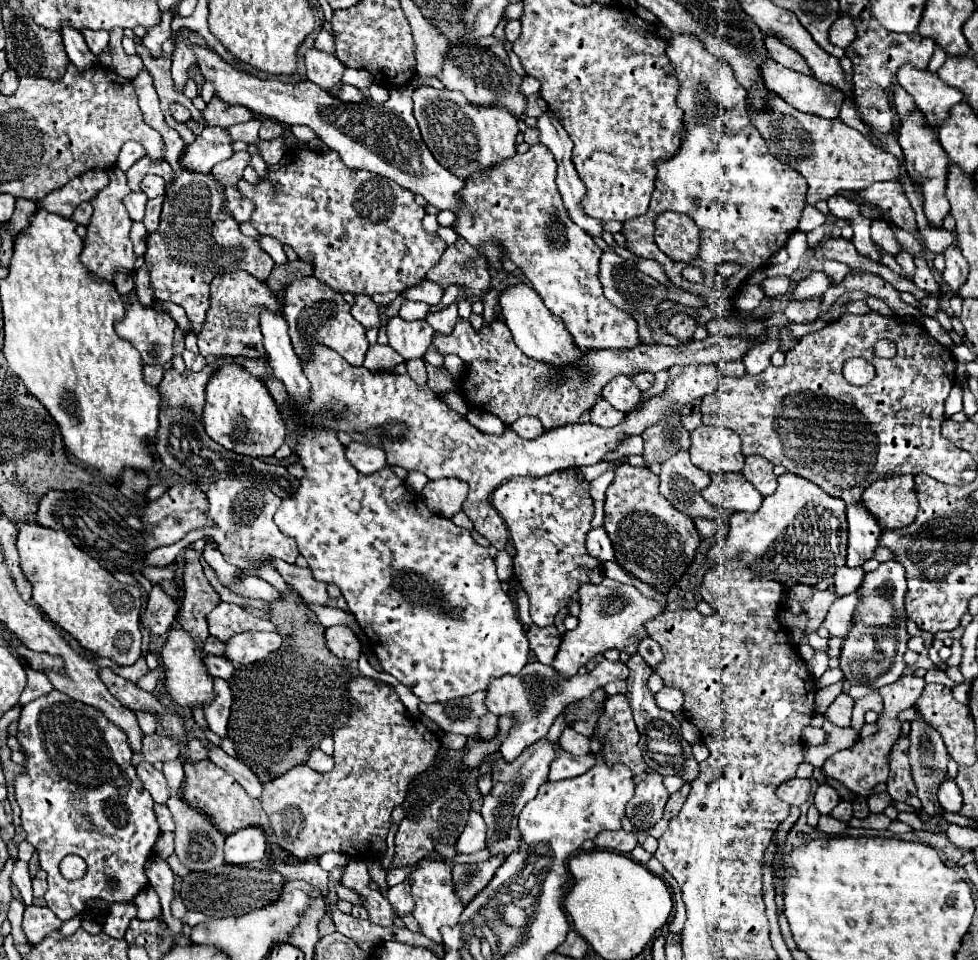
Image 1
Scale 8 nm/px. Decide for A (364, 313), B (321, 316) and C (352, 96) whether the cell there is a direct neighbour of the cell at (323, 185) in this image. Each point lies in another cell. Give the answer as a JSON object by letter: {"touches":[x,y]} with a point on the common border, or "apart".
{"A":{"touches":[363,293]},"B":{"touches":[327,284]},"C":"apart"}

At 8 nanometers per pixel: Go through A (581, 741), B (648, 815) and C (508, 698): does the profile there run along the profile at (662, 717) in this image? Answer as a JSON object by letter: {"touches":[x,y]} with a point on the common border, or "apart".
{"A":"apart","B":{"touches":[656,772]},"C":{"touches":[628,670]}}

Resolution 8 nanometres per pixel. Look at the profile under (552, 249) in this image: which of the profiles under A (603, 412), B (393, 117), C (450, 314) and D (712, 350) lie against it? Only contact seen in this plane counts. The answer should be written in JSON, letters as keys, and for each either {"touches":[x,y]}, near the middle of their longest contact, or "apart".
{"A":"apart","B":{"touches":[458,197]},"C":"apart","D":{"touches":[612,348]}}

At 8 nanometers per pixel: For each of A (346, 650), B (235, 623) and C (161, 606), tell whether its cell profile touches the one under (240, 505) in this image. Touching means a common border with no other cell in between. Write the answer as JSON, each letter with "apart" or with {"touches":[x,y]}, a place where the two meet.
{"A":"apart","B":"apart","C":"apart"}

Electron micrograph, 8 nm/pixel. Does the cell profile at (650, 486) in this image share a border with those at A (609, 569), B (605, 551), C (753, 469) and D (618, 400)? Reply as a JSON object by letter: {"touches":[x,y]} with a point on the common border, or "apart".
{"A":{"touches":[622,567]},"B":{"touches":[610,540]},"C":"apart","D":"apart"}

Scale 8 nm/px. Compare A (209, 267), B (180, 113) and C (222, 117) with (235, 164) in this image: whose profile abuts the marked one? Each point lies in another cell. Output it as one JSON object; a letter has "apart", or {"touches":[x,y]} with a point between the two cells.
{"A":{"touches":[217,180]},"B":"apart","C":"apart"}

